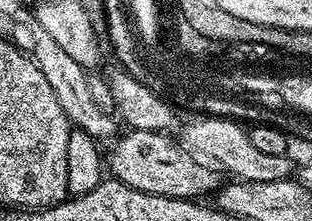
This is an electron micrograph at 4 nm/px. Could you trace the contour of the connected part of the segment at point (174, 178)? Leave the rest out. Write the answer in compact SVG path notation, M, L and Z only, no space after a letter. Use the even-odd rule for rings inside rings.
M127 130L119 134L113 140L110 155L108 151L108 171L115 179L119 179L124 185L132 189L140 189L140 193L152 193L156 197L172 197L173 199L192 199L197 200L199 197L206 197L209 193L217 192L220 186L219 172L215 170L209 162L195 157L181 142L173 143L169 134L154 131L144 132L136 130Z

